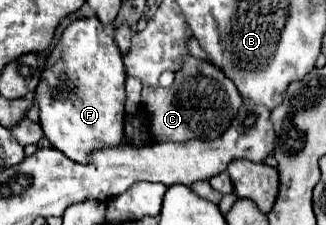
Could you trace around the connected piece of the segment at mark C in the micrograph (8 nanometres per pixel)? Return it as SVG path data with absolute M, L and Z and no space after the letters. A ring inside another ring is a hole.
M191 55L185 57L181 71L175 75L173 87L169 89L145 87L141 95L141 105L149 113L151 135L157 141L189 141L189 139L211 141L229 127L241 103L243 101L237 87L229 77L225 77L225 73L221 73L221 69Z

